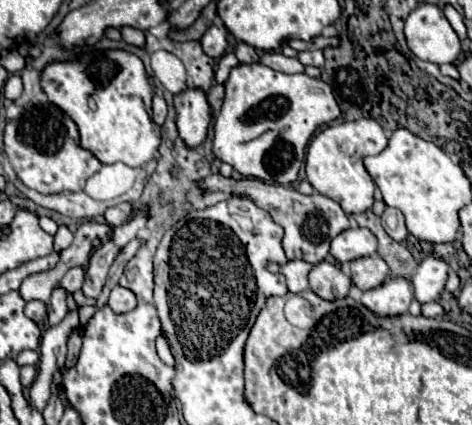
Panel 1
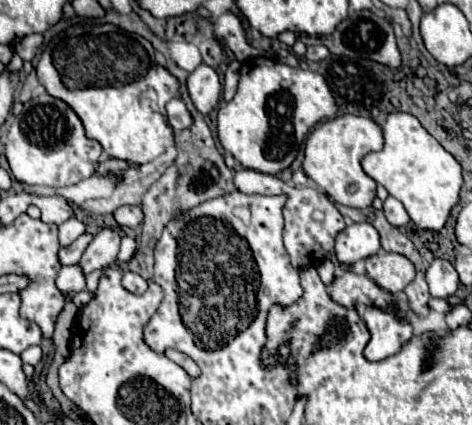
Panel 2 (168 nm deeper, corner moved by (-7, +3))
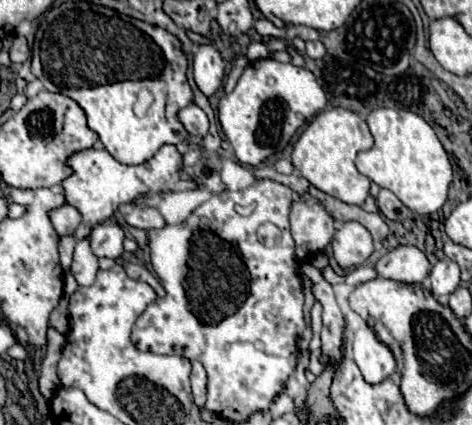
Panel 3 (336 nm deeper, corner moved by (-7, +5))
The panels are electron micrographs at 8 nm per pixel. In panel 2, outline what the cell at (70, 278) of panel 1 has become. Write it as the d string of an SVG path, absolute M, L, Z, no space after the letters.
M109 228L101 230L99 234L95 234L91 244L87 246L87 250L83 252L83 256L79 260L79 266L81 266L83 274L87 276L93 270L101 270L101 268L111 266L117 260L119 242L121 242L119 234L109 230Z

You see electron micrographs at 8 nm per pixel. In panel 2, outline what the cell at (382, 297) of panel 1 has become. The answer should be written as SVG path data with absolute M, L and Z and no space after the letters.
M393 304L391 308L375 308L367 306L361 312L367 328L371 330L371 342L367 344L367 360L383 360L391 354L399 352L399 346L413 336L413 324L407 312Z

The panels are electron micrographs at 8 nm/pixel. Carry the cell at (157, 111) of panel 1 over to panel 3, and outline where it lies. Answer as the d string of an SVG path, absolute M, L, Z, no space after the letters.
M189 104L187 108L179 110L179 120L189 134L205 136L209 132L209 118L197 104Z

